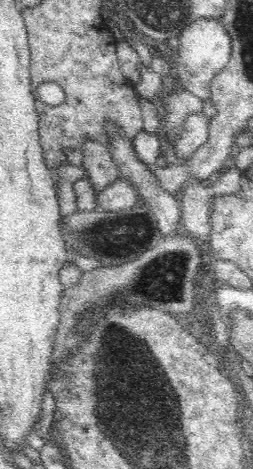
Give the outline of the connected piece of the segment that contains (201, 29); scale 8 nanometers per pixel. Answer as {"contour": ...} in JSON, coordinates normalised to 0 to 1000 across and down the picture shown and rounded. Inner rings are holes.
{"contour":[[[783,41],[727,60],[708,81],[704,107],[680,111],[688,158],[711,171],[735,192],[787,205],[798,213],[822,213],[834,205],[834,171],[842,162],[877,149],[909,128],[917,98],[913,81],[870,51],[862,41]]]}

